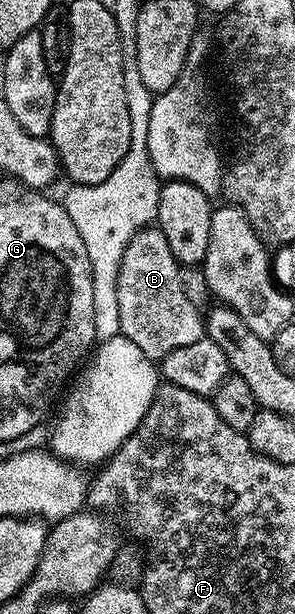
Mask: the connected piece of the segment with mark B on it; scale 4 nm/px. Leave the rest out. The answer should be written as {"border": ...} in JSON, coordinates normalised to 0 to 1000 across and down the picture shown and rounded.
{"border":[[[505,366],[471,376],[427,399],[427,412],[414,412],[414,432],[400,438],[400,516],[407,518],[407,544],[427,547],[502,585],[539,588],[563,583],[590,568],[617,568],[617,562],[658,562],[658,555],[695,550],[698,526],[681,508],[617,477],[610,456],[614,430],[600,428],[590,412],[576,412],[576,399],[563,399],[563,386],[539,368]]]}

